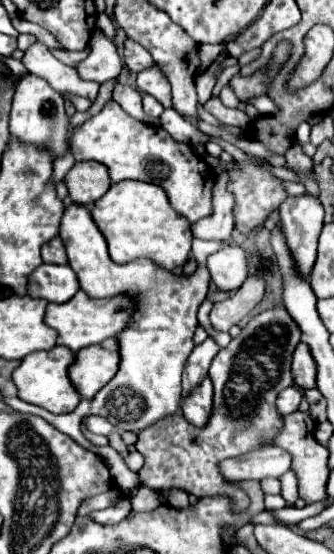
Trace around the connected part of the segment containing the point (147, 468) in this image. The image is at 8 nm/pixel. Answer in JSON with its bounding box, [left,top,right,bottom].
[136,303,300,513]

